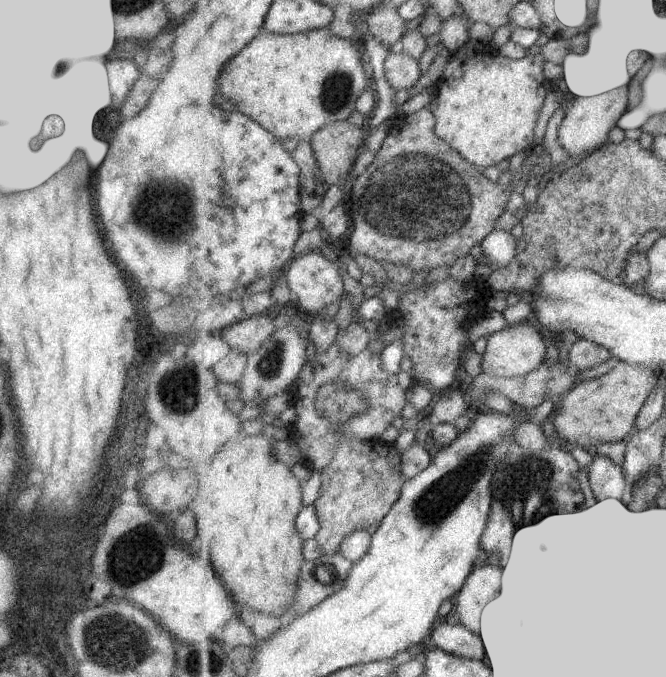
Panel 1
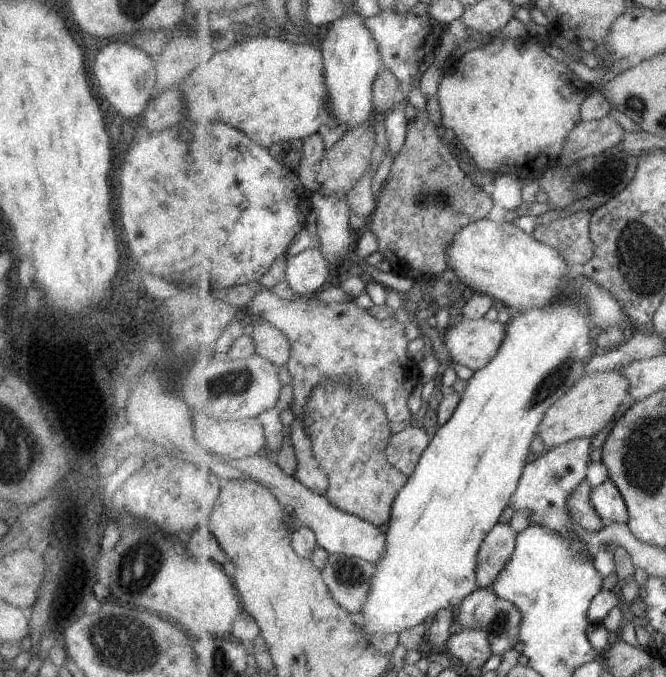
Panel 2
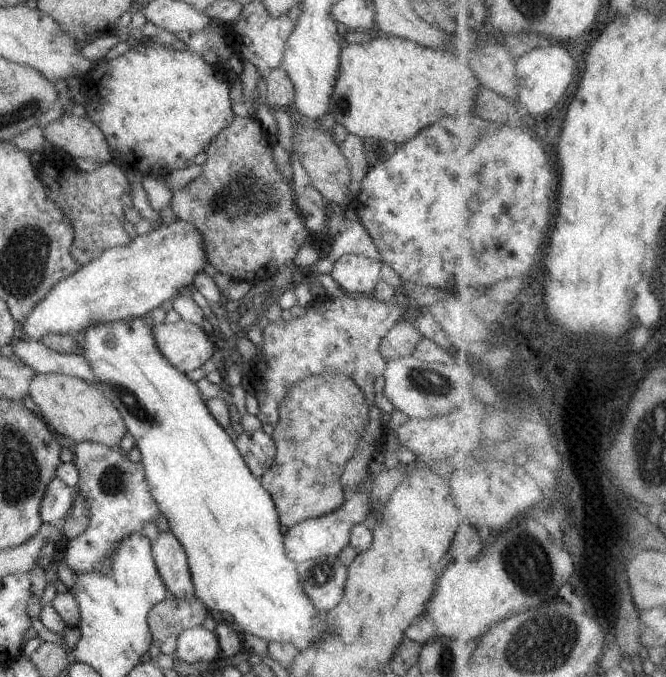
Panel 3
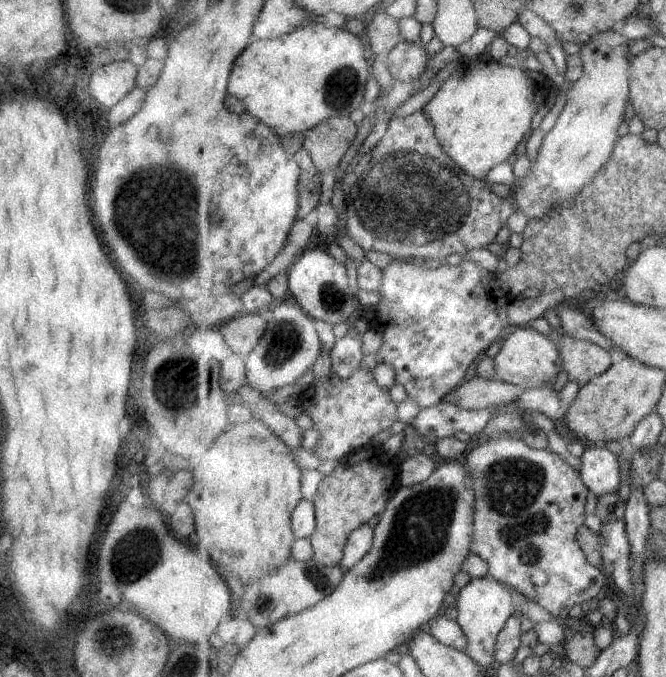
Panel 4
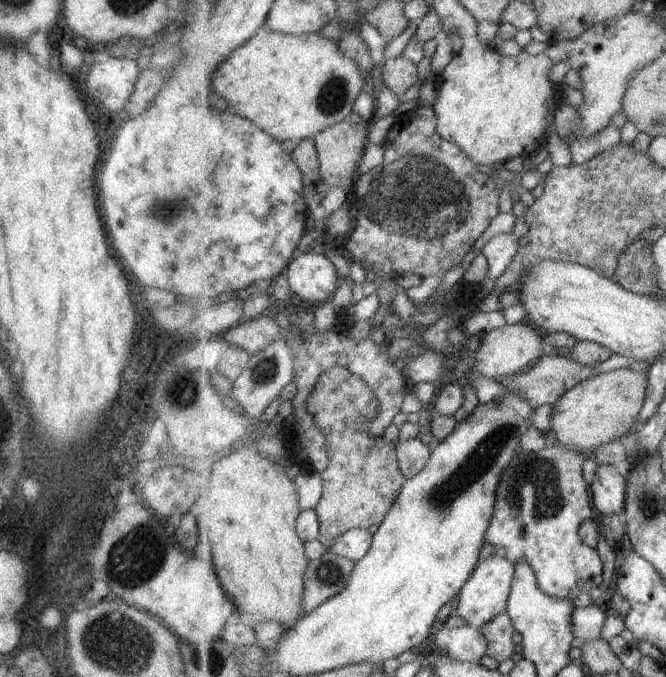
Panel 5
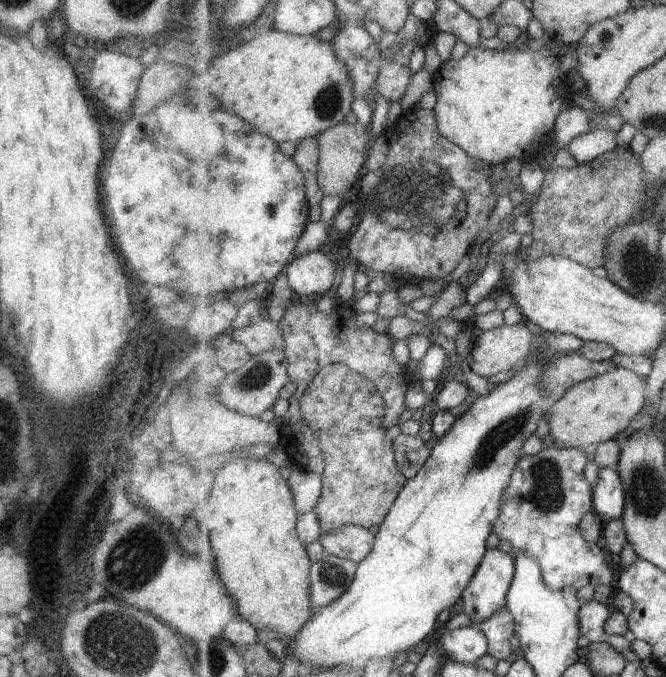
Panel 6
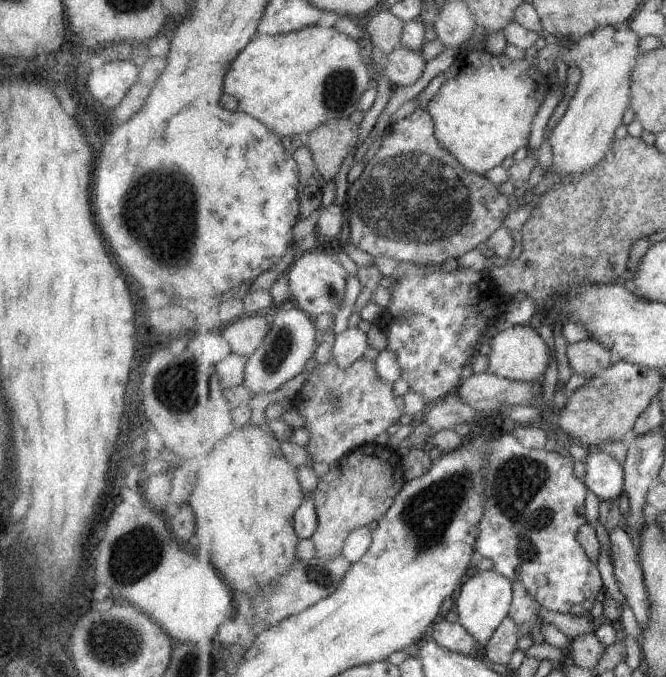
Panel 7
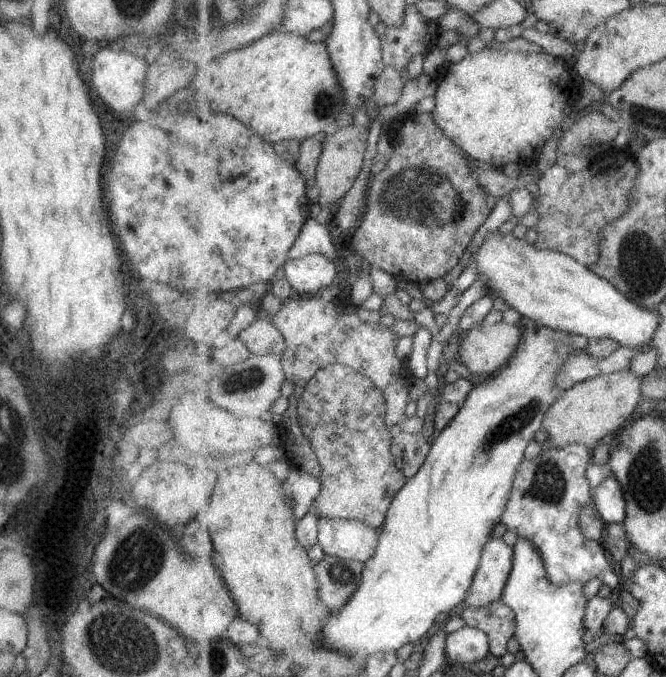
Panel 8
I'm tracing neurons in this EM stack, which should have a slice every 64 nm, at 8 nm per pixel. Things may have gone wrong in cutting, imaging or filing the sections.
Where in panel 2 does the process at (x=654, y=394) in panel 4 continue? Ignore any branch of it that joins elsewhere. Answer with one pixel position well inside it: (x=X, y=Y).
(x=589, y=406)

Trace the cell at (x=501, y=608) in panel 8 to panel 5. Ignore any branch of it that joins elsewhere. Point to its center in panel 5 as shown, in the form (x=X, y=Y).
(x=500, y=632)

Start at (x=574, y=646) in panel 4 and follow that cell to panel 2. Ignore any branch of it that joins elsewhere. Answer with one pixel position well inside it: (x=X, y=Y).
(x=624, y=661)

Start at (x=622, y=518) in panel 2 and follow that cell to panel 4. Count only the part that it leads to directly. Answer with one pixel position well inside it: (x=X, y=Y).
(x=602, y=471)

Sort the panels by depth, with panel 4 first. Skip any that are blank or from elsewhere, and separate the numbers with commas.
4, 7, 1, 5, 6, 8, 3, 2

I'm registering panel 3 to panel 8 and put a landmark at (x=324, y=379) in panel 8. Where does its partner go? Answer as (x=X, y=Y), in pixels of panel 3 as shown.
(x=341, y=379)

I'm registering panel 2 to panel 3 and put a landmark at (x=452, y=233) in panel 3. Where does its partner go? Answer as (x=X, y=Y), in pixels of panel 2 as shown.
(x=213, y=233)

